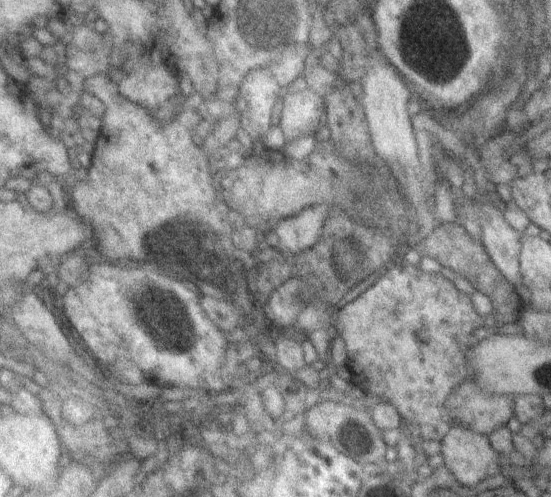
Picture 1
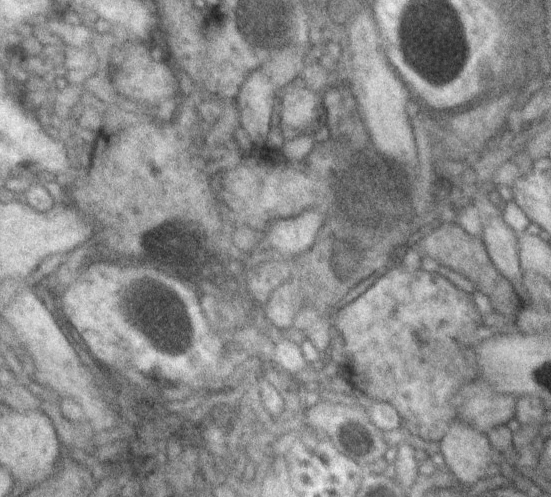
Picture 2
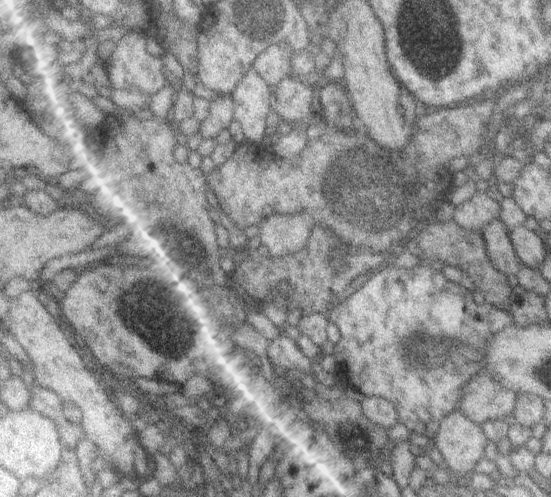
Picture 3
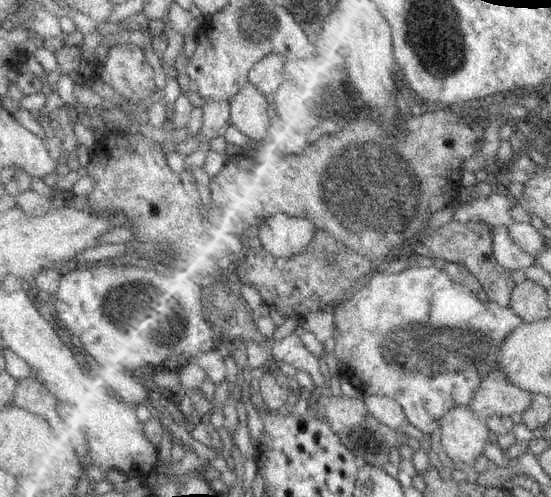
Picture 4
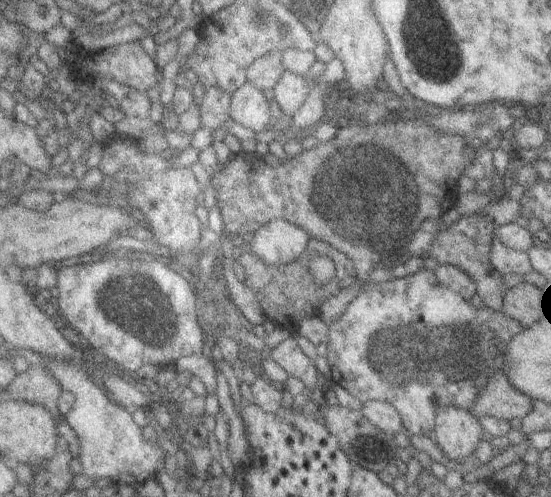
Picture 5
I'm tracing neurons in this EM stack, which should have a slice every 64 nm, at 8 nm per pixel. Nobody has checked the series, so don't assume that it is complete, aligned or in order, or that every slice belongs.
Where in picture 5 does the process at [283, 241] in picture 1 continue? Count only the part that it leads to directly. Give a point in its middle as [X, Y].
[279, 243]

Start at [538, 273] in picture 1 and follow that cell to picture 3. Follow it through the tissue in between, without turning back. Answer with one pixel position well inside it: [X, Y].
[533, 251]

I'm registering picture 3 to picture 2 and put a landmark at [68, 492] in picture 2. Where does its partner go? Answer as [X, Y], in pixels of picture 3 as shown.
[71, 496]

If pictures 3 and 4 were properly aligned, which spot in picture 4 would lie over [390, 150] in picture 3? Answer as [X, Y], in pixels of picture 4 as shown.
[396, 149]

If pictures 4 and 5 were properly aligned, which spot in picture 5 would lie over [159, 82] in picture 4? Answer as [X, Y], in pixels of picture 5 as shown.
[162, 77]

